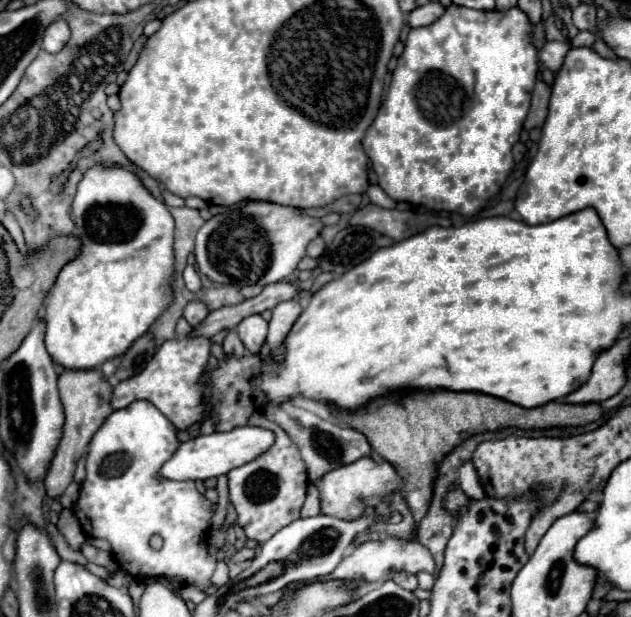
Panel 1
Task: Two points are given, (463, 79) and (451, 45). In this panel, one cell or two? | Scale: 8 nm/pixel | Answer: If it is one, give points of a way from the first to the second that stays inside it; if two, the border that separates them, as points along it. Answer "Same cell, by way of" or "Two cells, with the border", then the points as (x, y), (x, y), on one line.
Same cell, by way of (465, 62)

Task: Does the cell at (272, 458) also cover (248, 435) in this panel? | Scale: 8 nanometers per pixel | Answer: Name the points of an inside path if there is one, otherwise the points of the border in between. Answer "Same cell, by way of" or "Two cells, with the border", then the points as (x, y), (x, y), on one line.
Two cells, with the border (227, 475), (230, 470), (254, 460), (254, 458), (266, 452), (274, 444), (275, 436), (273, 432), (250, 424)

